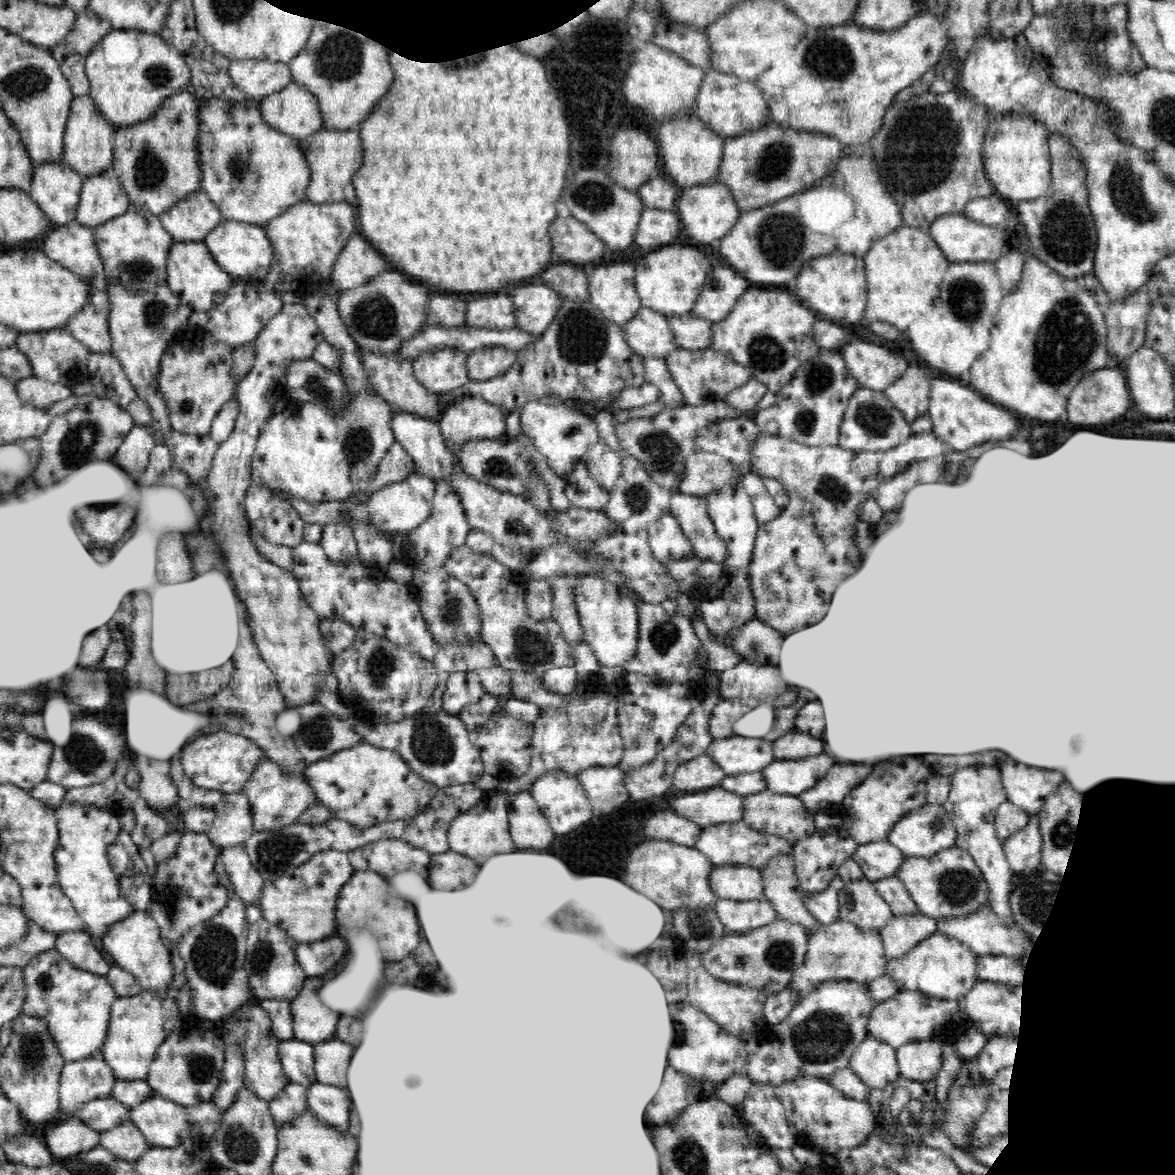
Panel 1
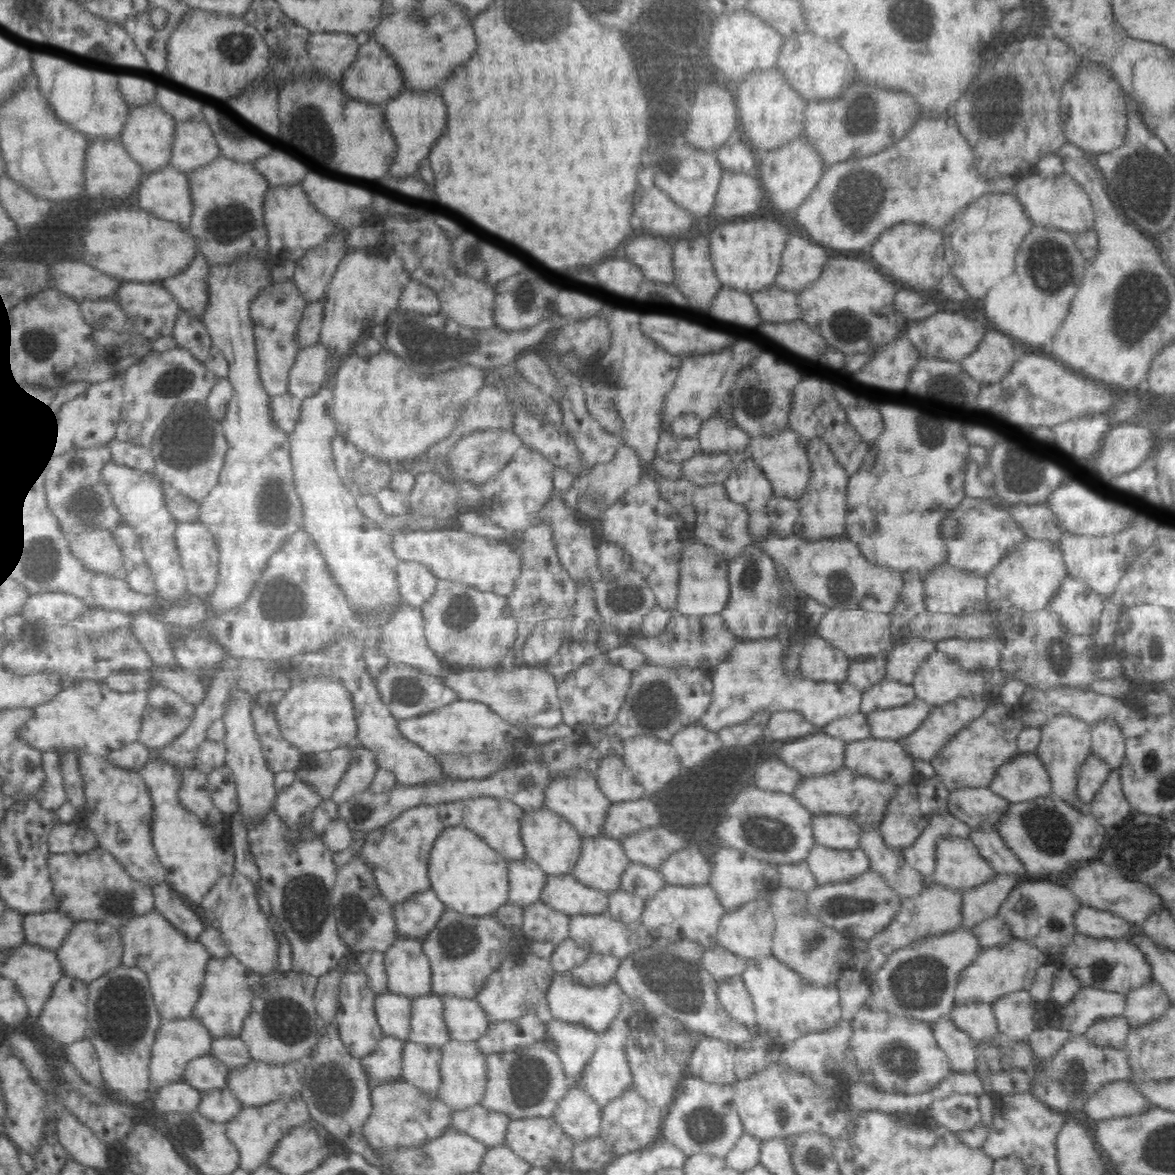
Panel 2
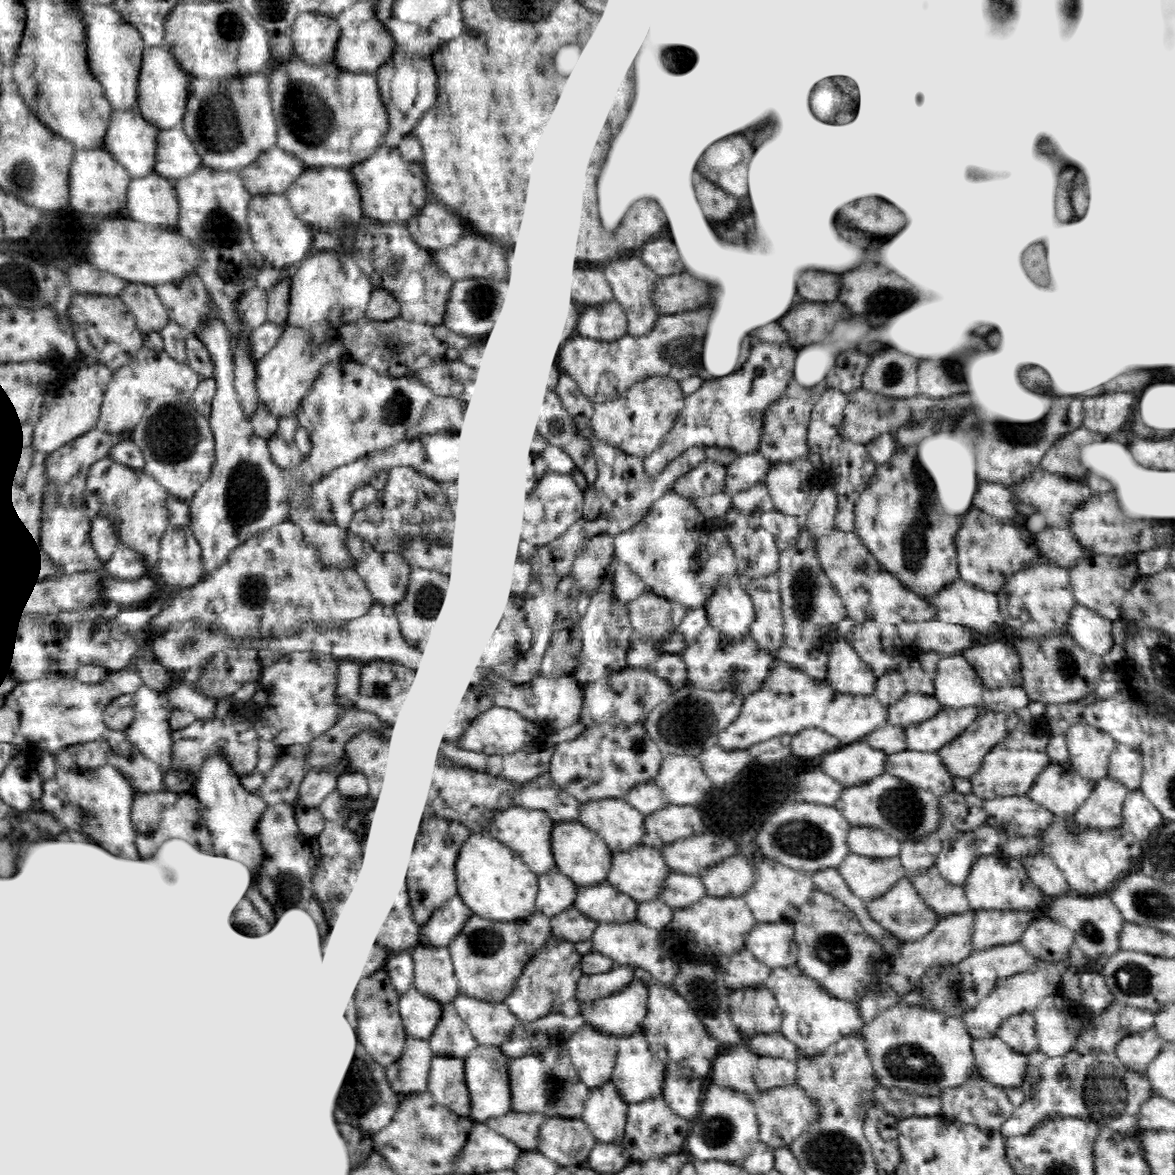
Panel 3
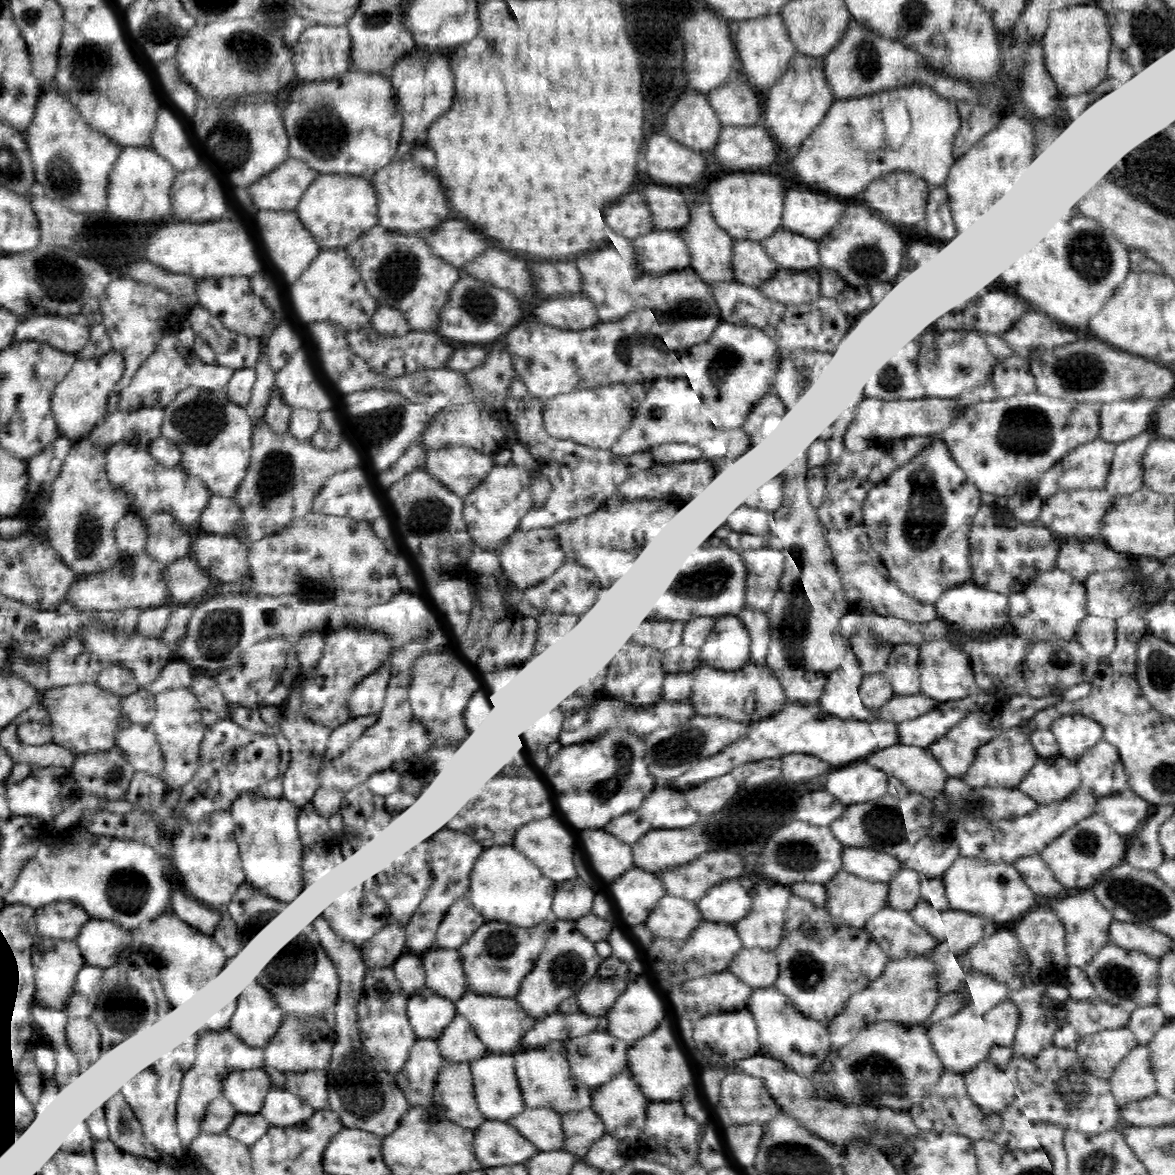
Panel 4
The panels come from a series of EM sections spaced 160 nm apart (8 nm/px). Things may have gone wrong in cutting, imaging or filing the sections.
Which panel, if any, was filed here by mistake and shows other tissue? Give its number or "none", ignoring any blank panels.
none

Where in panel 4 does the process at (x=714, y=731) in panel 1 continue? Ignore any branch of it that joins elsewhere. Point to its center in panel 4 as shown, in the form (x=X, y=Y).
(x=847, y=696)

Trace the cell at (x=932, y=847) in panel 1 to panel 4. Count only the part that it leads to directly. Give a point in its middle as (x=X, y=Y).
(x=1053, y=779)

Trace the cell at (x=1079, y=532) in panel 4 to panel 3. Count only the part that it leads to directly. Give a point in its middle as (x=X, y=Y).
(x=1046, y=499)

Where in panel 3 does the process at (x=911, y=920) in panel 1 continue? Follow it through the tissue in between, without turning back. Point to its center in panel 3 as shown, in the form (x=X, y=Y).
(x=991, y=929)

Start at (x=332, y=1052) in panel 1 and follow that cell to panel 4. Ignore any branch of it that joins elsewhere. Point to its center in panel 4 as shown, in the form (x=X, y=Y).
(x=458, y=1042)

